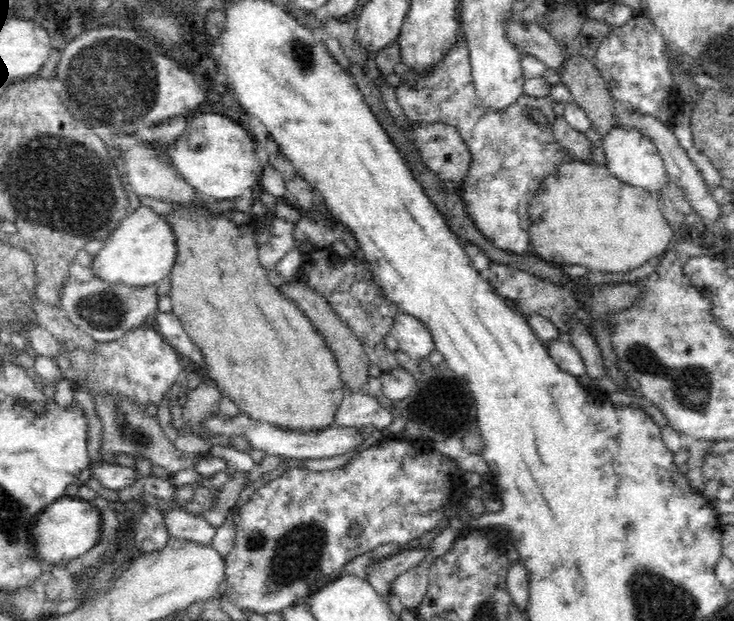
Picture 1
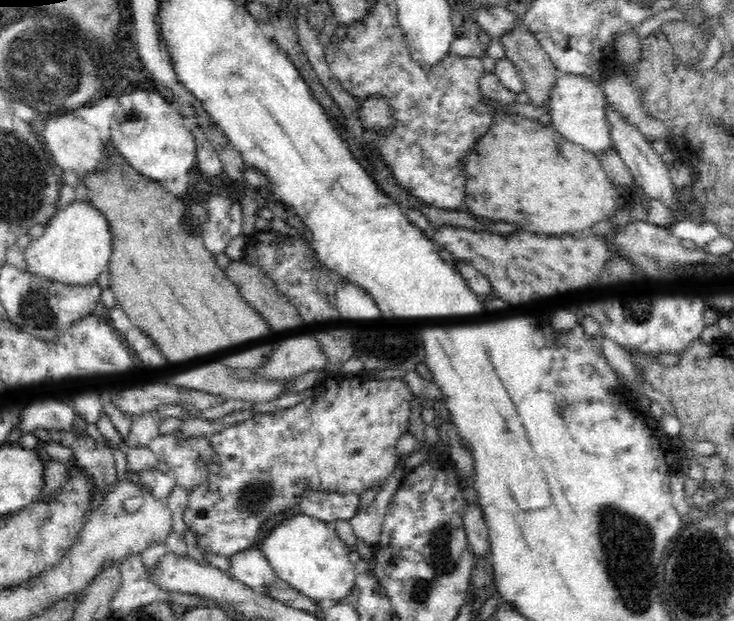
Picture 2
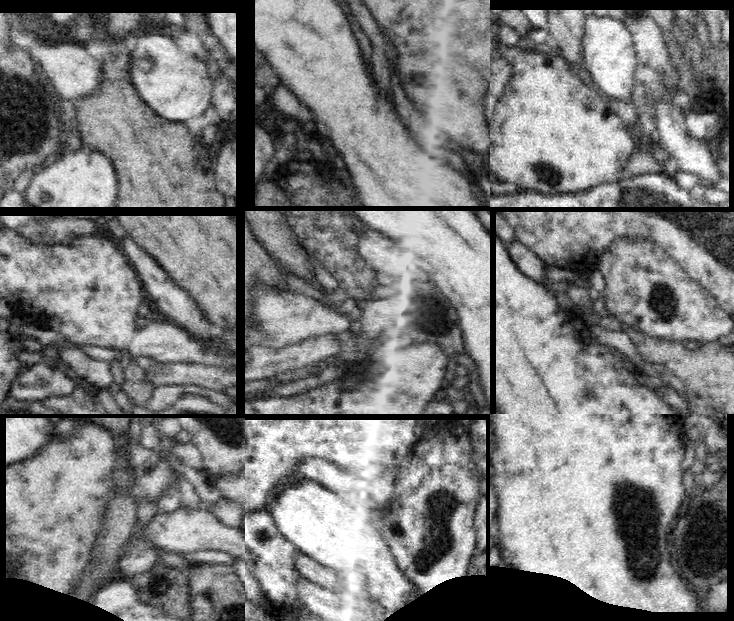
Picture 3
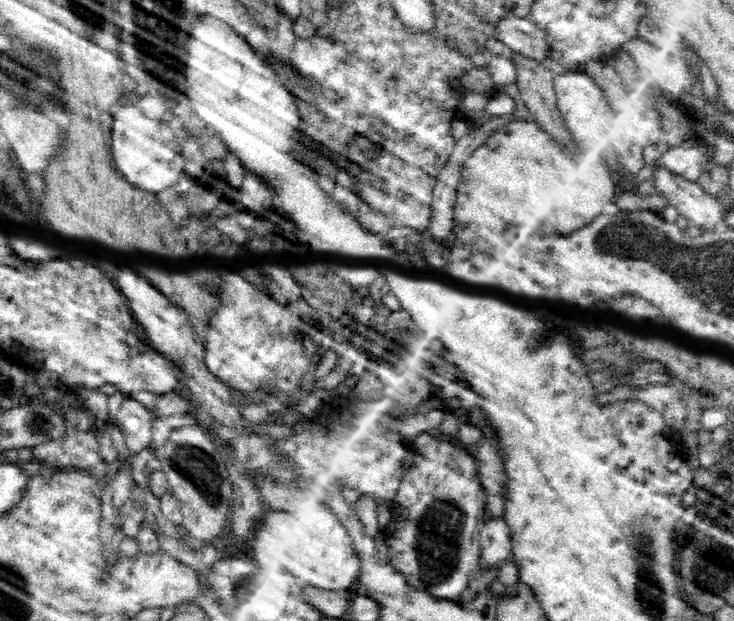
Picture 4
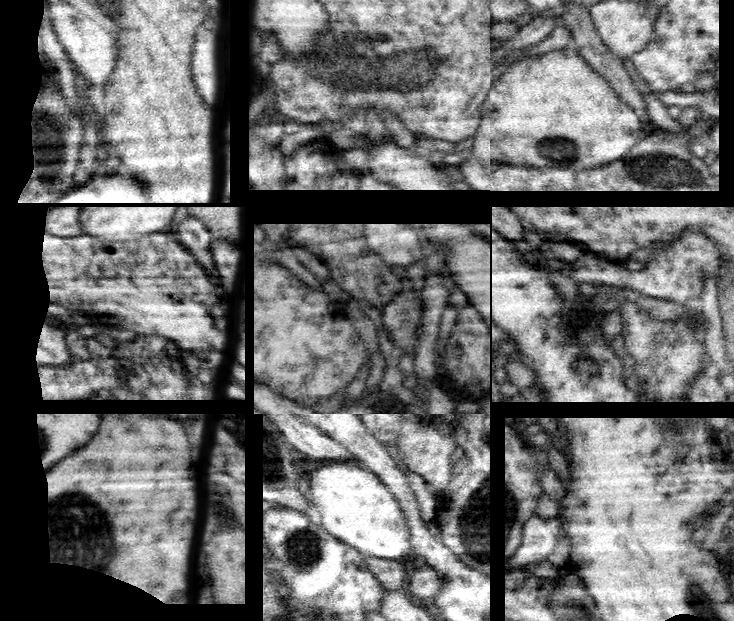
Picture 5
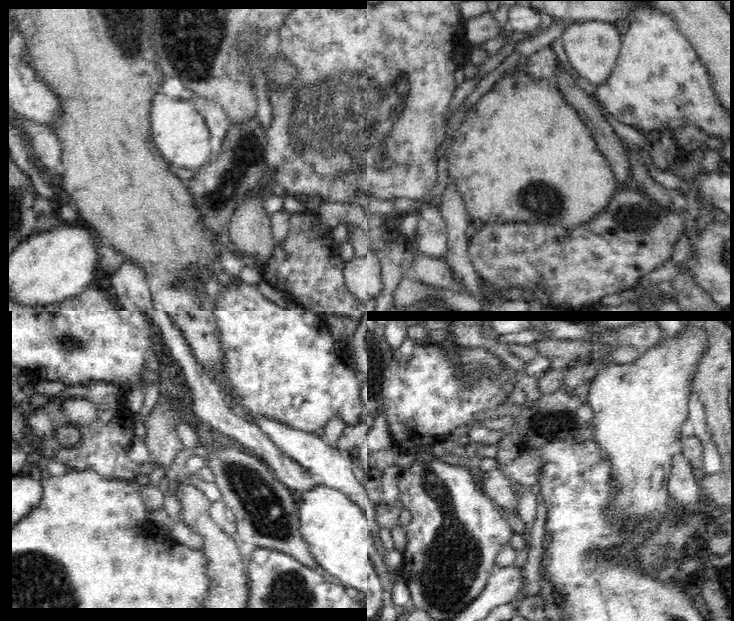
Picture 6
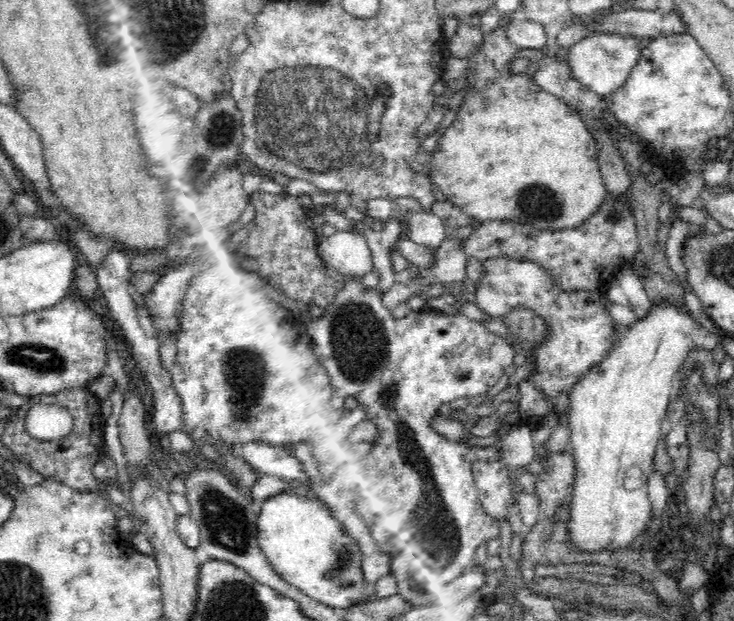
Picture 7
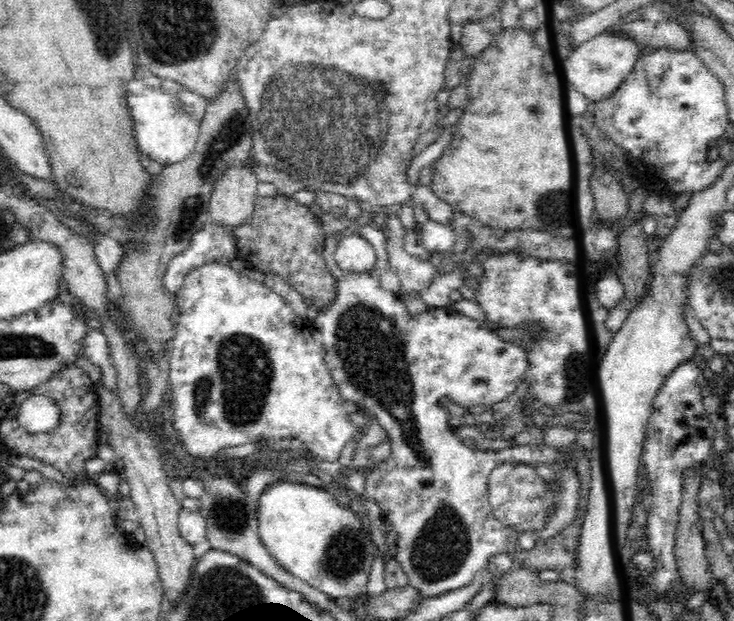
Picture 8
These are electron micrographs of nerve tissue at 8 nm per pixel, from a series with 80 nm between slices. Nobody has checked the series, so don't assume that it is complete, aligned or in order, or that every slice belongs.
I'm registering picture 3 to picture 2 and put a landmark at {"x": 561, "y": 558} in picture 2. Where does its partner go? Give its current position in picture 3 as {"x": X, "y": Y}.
{"x": 565, "y": 520}

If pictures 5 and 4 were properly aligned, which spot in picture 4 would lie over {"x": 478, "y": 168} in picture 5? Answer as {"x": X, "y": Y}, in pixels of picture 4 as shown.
{"x": 429, "y": 261}

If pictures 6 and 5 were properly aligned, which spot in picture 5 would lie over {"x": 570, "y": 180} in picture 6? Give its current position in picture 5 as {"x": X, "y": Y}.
{"x": 594, "y": 134}

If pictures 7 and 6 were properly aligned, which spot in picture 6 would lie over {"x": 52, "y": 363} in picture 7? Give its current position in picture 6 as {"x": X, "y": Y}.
{"x": 76, "y": 345}

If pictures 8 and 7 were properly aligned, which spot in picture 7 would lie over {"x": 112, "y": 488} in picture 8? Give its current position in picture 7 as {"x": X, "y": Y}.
{"x": 112, "y": 496}

